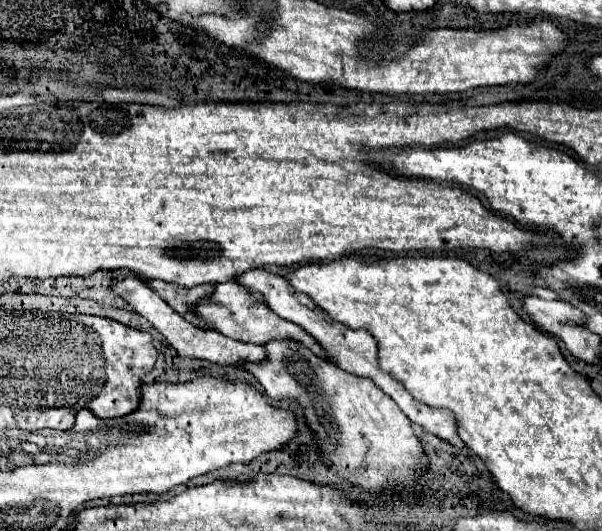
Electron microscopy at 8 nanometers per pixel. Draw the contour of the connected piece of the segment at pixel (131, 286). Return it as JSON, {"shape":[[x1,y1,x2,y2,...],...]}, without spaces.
{"shape":[[123,277,123,279,115,279,111,285,113,293,119,295,135,313,139,313,141,317,145,317,167,341,169,345,181,355,181,357,191,357,191,359,207,359,211,363,219,363,219,365,237,365,241,359,247,361,261,361,261,357,265,355,265,349,261,345,253,345,253,343,243,343,243,341,235,341,229,339,225,335,221,335,215,329,201,329,199,325,189,323,187,319,183,319,179,313,175,313,159,295,155,289,151,289,143,279,139,277]]}

